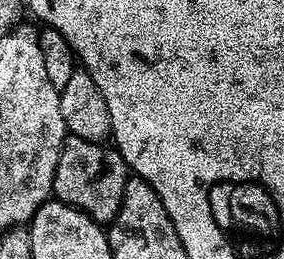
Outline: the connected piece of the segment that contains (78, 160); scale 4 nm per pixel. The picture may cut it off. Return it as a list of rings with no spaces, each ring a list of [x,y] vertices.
[[[69,136],[61,146],[59,164],[55,168],[53,198],[83,212],[92,222],[109,224],[119,212],[130,177],[129,165],[112,145]]]

